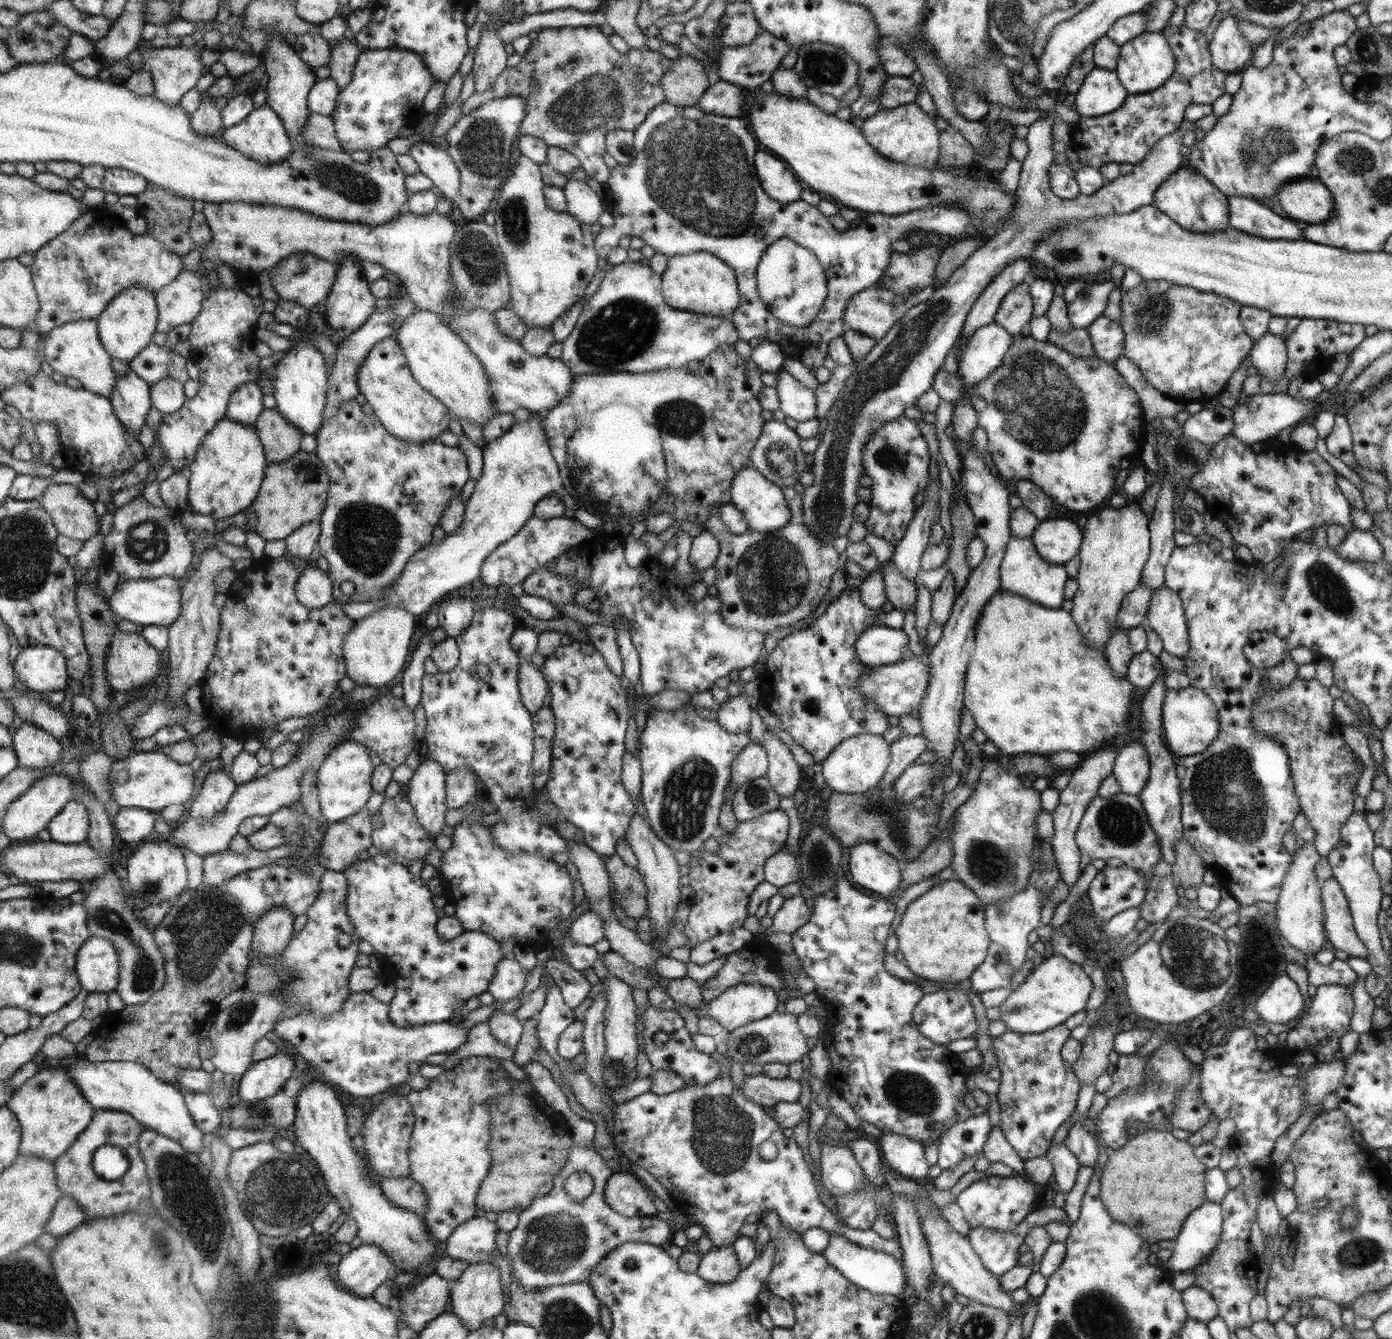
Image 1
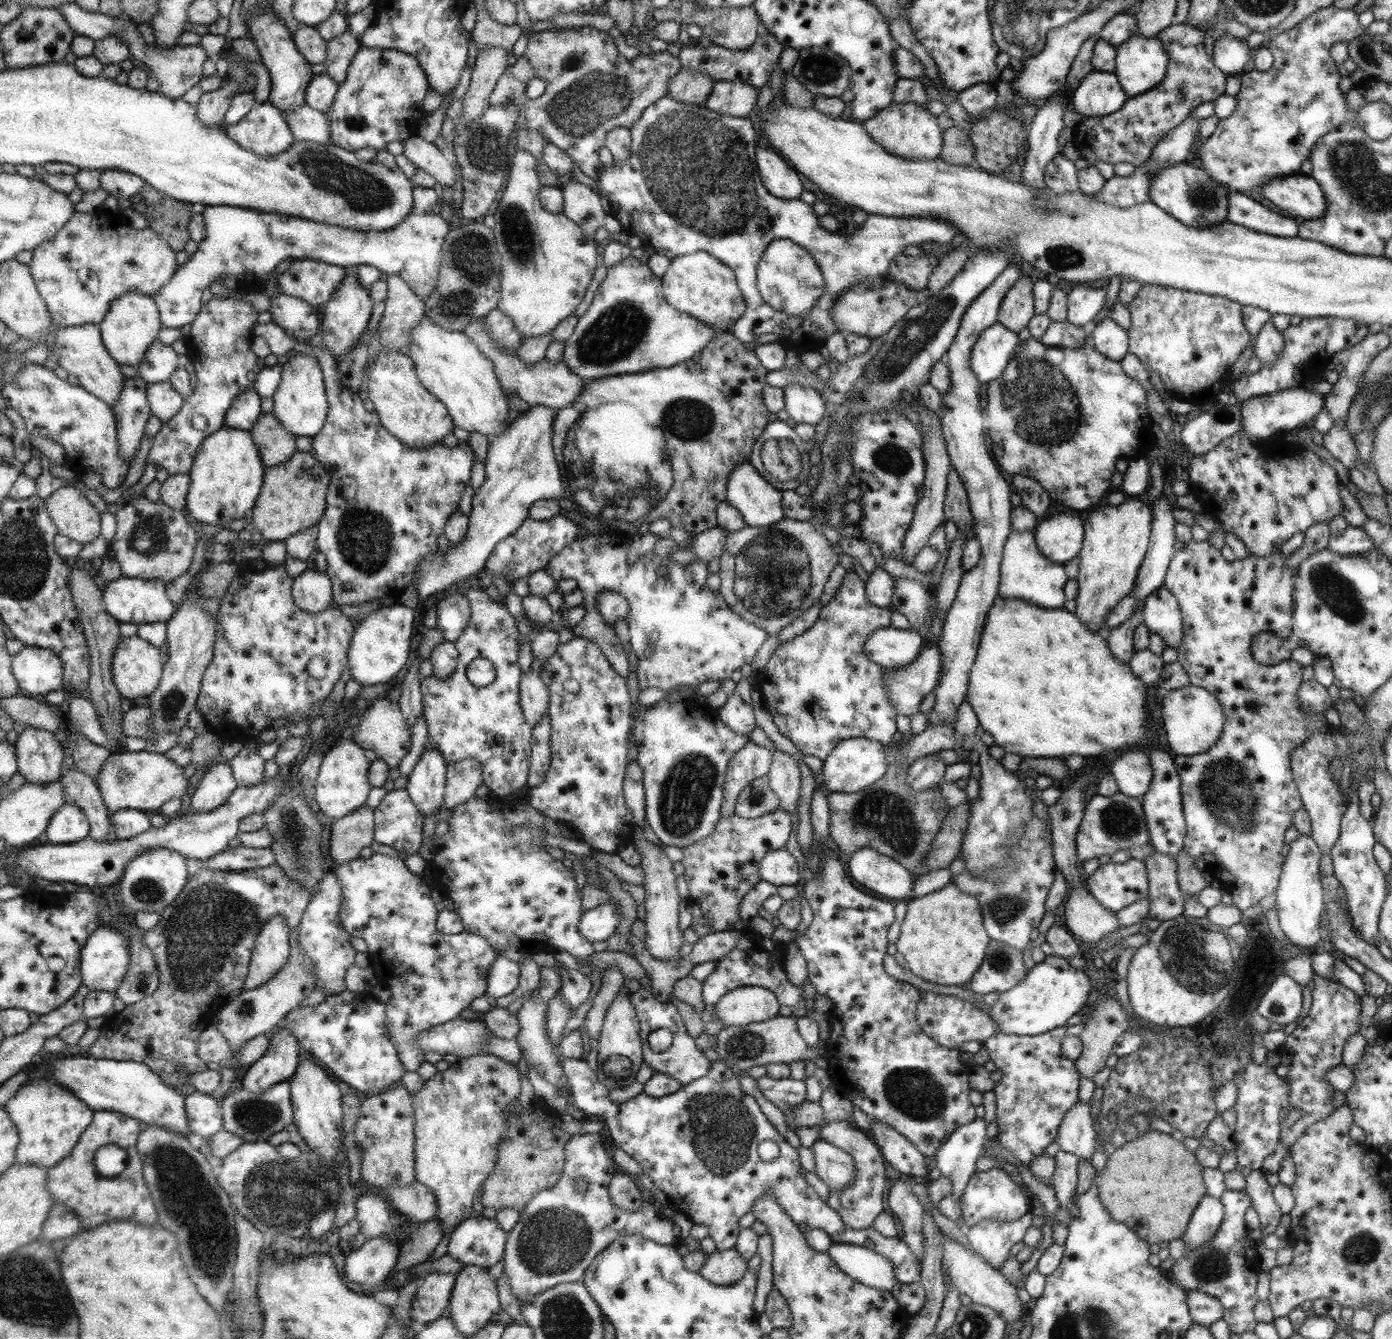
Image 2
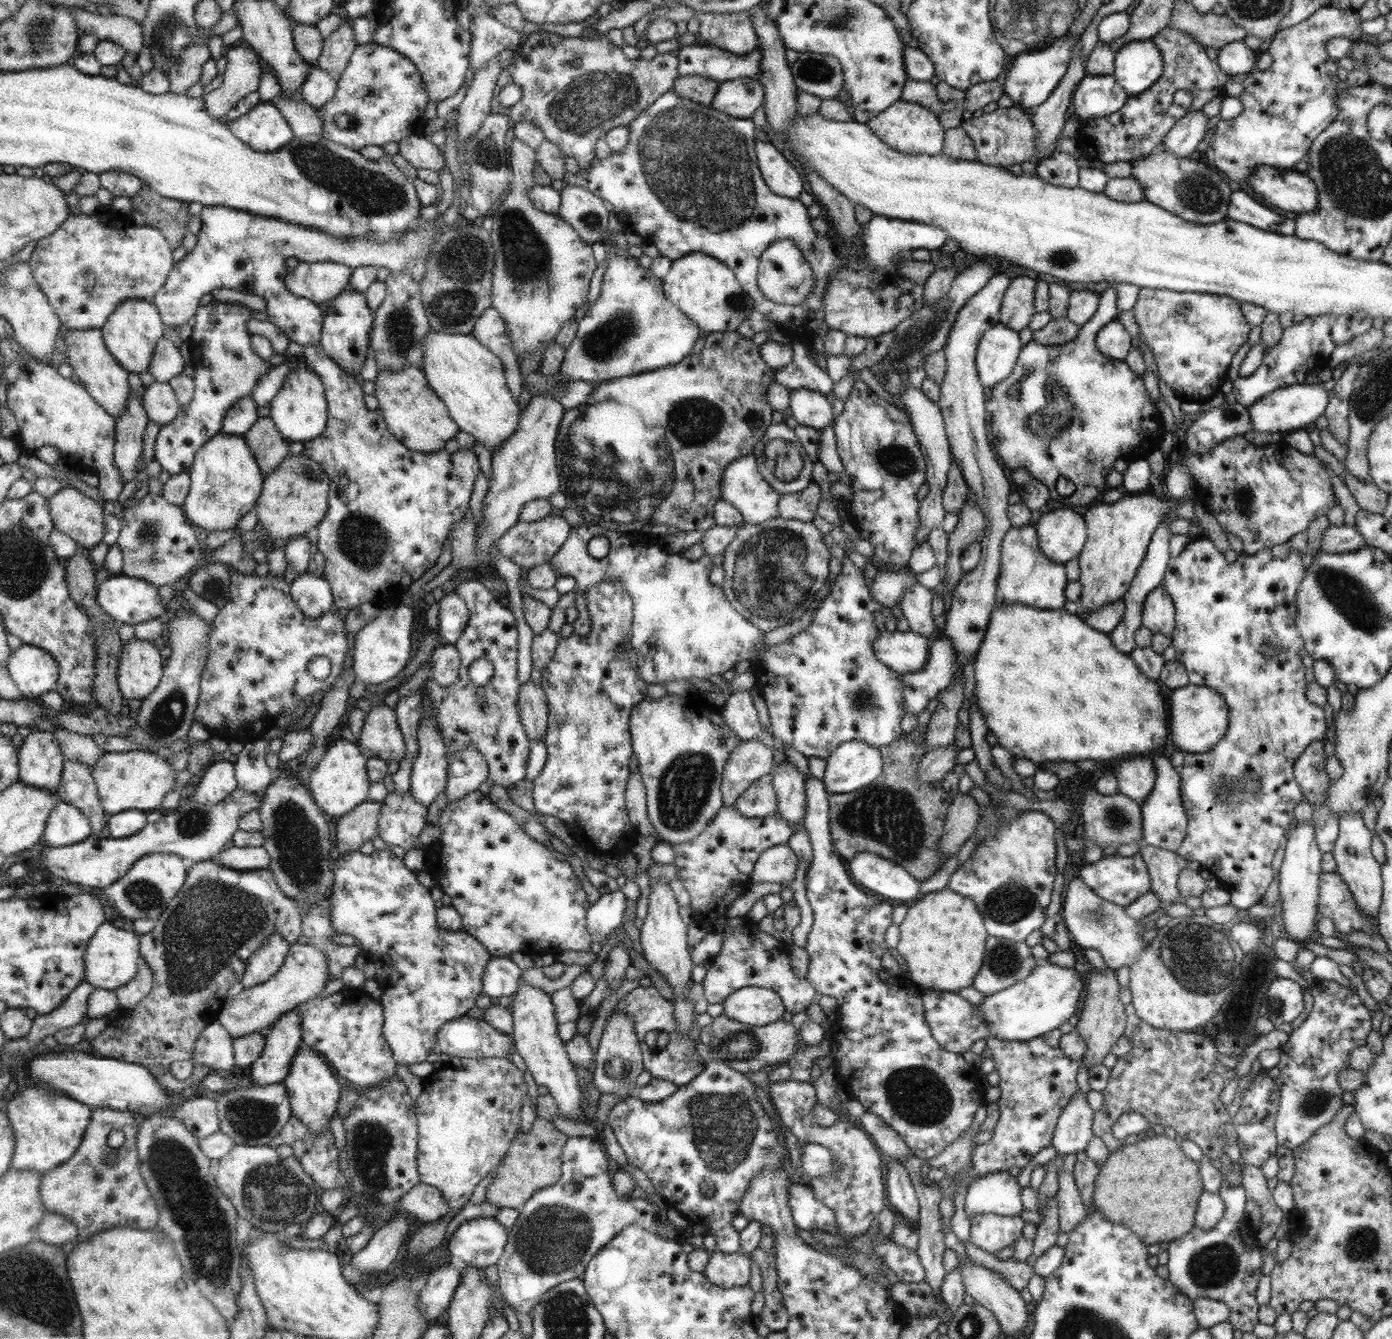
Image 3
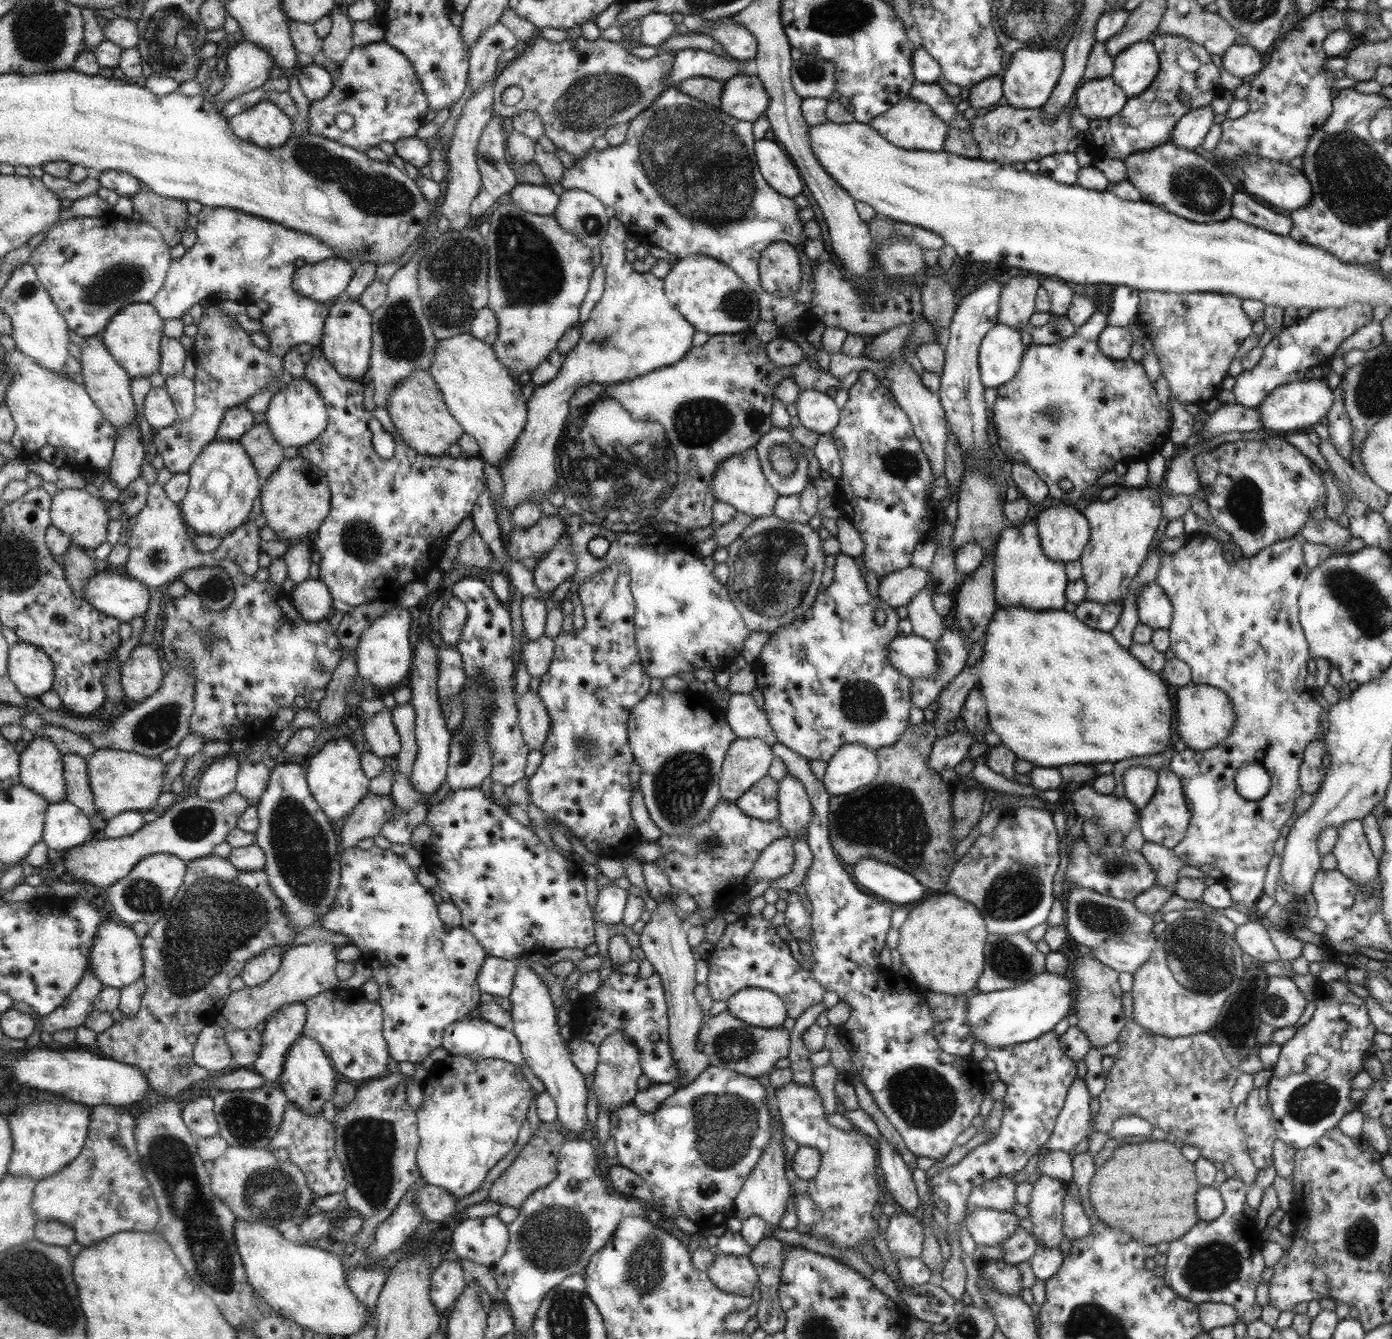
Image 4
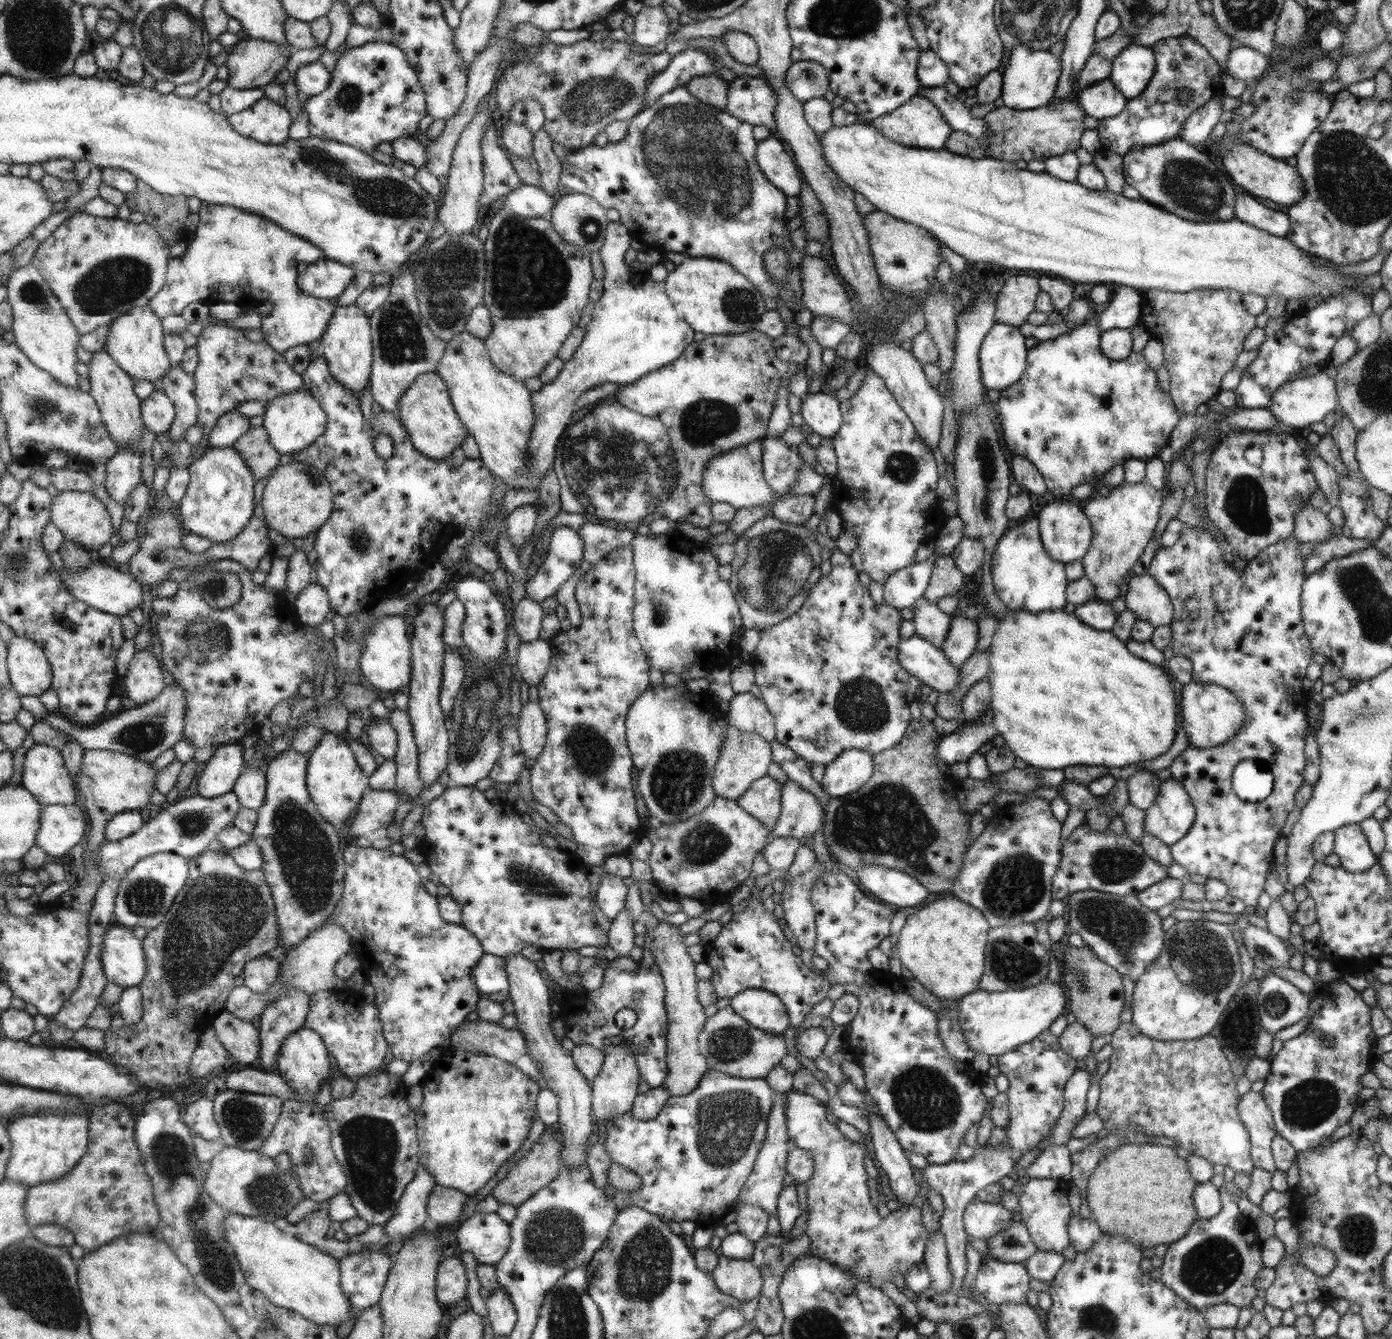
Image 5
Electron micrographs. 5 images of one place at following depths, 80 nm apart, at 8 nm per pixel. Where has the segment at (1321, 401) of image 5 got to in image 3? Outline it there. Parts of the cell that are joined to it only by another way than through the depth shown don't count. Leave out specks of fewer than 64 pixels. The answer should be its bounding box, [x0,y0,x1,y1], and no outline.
[1246,384,1329,438]

